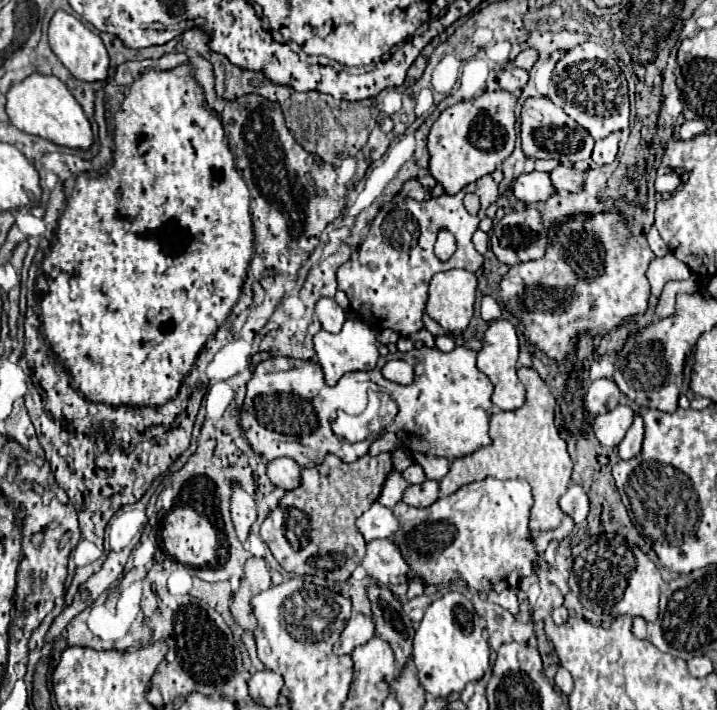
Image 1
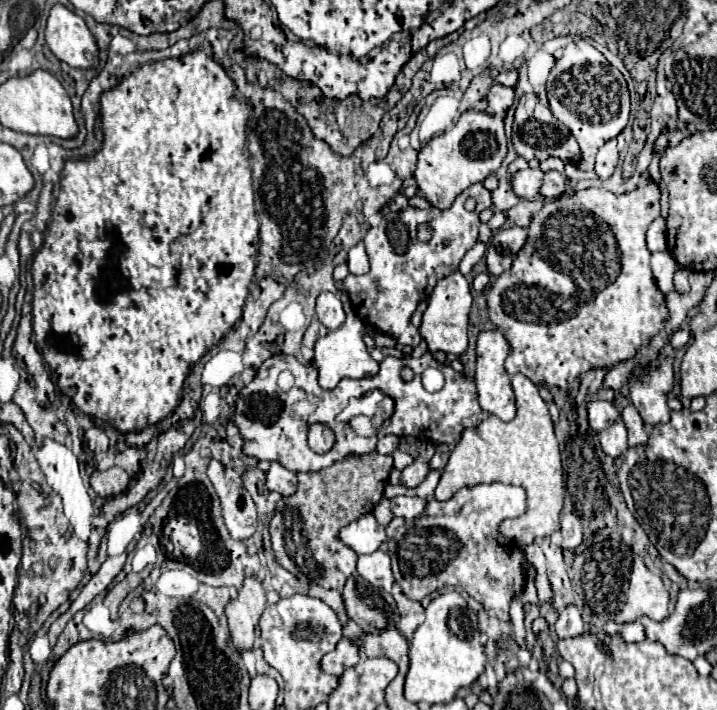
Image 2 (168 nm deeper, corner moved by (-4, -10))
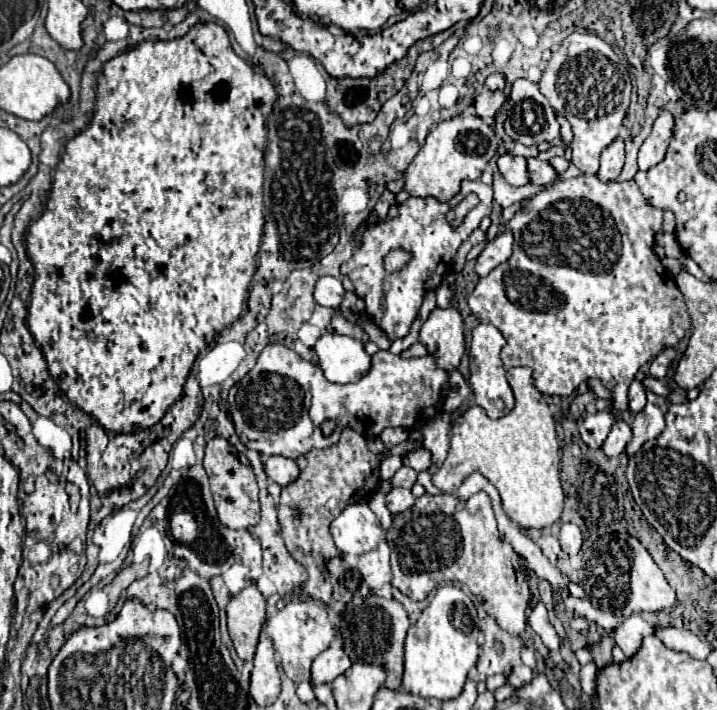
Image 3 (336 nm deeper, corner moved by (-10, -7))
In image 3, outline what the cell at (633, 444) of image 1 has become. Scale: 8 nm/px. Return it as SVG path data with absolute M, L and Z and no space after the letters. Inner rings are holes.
M634 379L634 383L630 385L630 413L632 415L638 415L642 411L642 407L646 405L646 393L644 393L644 387L640 381Z

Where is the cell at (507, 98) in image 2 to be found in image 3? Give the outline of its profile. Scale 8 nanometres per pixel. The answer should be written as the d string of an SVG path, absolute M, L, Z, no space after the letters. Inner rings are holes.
M484 89L476 101L474 101L474 107L476 107L476 115L482 117L482 119L494 119L494 115L498 113L498 109L506 103L506 95L502 91L490 91L490 89Z

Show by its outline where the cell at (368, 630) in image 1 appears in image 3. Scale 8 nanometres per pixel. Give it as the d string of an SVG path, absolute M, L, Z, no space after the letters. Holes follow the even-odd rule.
M334 641L326 651L322 651L312 663L312 683L332 683L352 665L350 657L344 653L342 645Z

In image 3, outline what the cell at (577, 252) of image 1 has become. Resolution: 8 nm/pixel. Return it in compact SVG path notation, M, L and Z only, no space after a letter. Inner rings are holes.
M580 175L574 179L554 181L552 185L544 187L538 195L528 199L524 209L518 211L508 225L514 233L512 257L506 263L498 265L490 275L482 277L480 283L476 285L476 289L472 291L472 295L468 297L468 305L470 305L472 313L480 321L488 321L494 327L498 327L502 331L502 335L506 337L506 347L500 353L504 367L506 369L532 367L534 369L534 383L536 383L538 391L544 395L560 395L560 397L572 395L578 389L578 385L582 381L586 381L588 377L600 377L602 383L612 391L614 407L628 409L628 387L634 381L634 375L638 373L638 369L644 363L648 363L650 359L654 359L662 349L666 349L670 345L678 345L678 341L686 335L686 331L690 331L690 317L688 317L682 293L676 287L672 273L668 273L662 267L658 255L652 251L654 235L662 229L662 209L652 207L642 197L642 193L634 181L624 181L624 183L608 181L608 183L604 183L596 175Z

